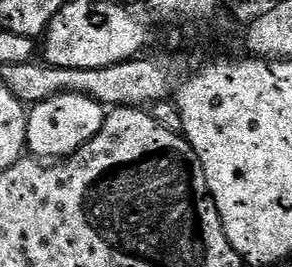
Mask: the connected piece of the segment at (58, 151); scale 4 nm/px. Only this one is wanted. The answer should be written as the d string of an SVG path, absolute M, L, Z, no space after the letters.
M60 93L28 110L27 149L37 159L68 159L98 133L105 122L106 106L86 93Z

